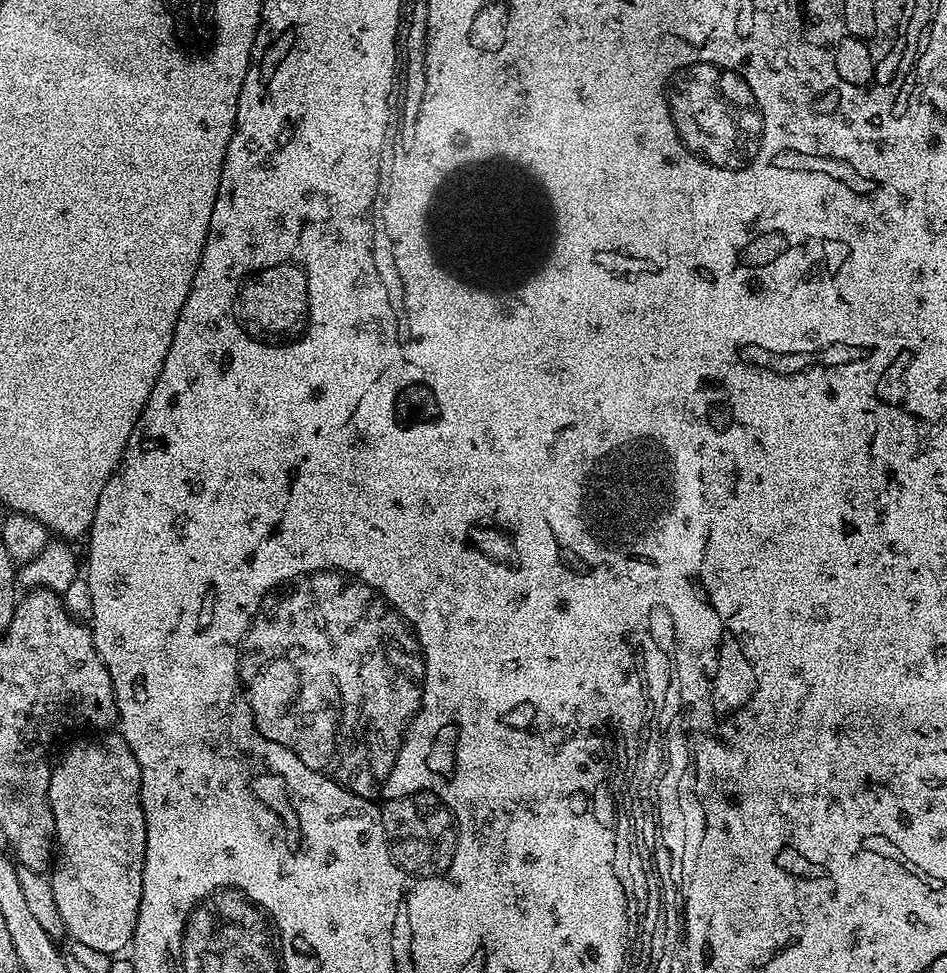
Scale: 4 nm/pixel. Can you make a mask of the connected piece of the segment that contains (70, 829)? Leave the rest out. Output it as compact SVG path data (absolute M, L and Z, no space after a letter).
M104 734L99 738L84 738L81 744L76 744L64 756L64 761L52 769L52 777L48 783L48 801L52 817L56 823L54 837L54 863L50 868L50 879L54 890L54 902L58 902L58 910L62 914L64 931L72 940L82 942L82 946L90 946L94 950L102 950L109 954L120 954L129 947L132 935L138 922L138 910L142 902L142 874L144 873L144 855L146 854L146 818L140 801L140 767L125 742L119 734Z

